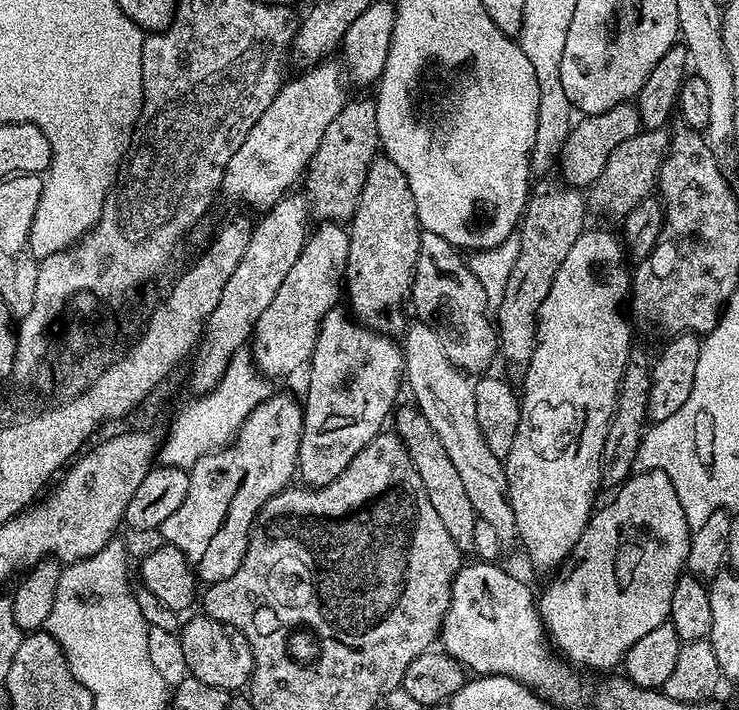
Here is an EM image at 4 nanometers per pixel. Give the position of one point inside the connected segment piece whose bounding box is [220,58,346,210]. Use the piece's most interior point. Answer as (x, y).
(280, 145)

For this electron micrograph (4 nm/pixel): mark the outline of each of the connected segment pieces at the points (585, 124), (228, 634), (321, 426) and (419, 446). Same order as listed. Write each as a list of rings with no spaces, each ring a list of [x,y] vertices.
[[[631,103],[619,104],[598,115],[581,117],[573,125],[566,142],[563,143],[558,161],[558,172],[559,170],[561,172],[559,175],[571,187],[587,189],[598,178],[598,174],[602,174],[602,170],[606,170],[606,162],[610,158],[610,154],[638,131],[641,131],[640,116],[635,105]]]
[[[197,614],[193,620],[185,619],[178,633],[182,654],[186,658],[188,675],[206,682],[206,686],[218,686],[232,694],[249,683],[252,678],[252,651],[246,638],[237,628],[218,622],[214,618]]]
[[[337,306],[322,318],[307,372],[308,393],[302,396],[304,421],[296,471],[307,487],[321,488],[334,482],[356,455],[385,431],[384,423],[389,423],[397,407],[400,384],[402,388],[405,379],[404,354],[391,337],[369,331]]]
[[[397,407],[394,412],[394,424],[395,420],[394,431],[406,446],[406,454],[410,454],[410,462],[414,462],[418,478],[422,478],[422,487],[426,489],[426,498],[430,498],[430,506],[434,506],[438,518],[446,525],[446,531],[449,532],[450,538],[454,538],[461,553],[471,553],[474,548],[474,526],[478,517],[474,506],[470,506],[470,498],[466,494],[462,477],[458,475],[454,462],[450,462],[450,454],[446,454],[438,434],[434,434],[430,422],[426,422],[419,408]]]

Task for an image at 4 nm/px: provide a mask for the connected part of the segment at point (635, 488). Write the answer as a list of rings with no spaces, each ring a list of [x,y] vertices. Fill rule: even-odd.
[[[662,470],[637,471],[615,489],[613,496],[616,497],[605,508],[597,507],[593,511],[582,538],[578,538],[568,559],[551,577],[553,580],[545,586],[544,593],[538,596],[540,618],[559,655],[588,670],[615,669],[612,667],[623,661],[628,649],[642,634],[650,634],[650,630],[669,623],[670,598],[688,563],[692,537],[674,482],[670,482]]]

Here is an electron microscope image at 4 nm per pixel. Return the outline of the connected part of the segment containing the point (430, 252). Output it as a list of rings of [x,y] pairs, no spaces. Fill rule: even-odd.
[[[421,231],[420,234],[410,304],[413,309],[416,307],[421,321],[430,322],[436,329],[446,358],[450,358],[456,368],[469,374],[484,374],[491,369],[488,367],[492,359],[495,361],[498,356],[498,337],[486,290],[482,290],[482,282],[469,270],[461,249],[433,232]]]

